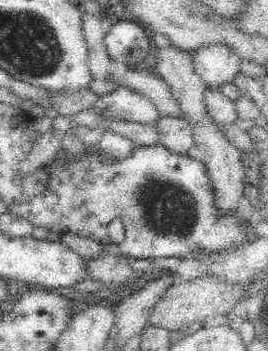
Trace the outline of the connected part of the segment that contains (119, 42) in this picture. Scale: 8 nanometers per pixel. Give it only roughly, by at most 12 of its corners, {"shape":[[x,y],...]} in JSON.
{"shape":[[118,21],[105,33],[110,61],[127,66],[149,52],[150,32]]}

